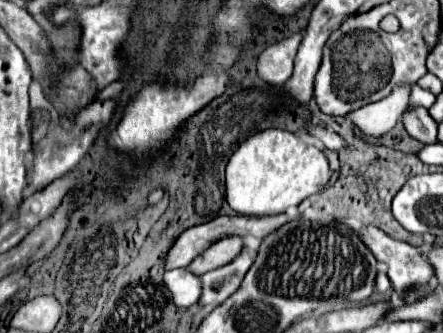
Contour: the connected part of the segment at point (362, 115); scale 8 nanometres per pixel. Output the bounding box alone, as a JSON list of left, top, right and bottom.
[347,82,413,138]

